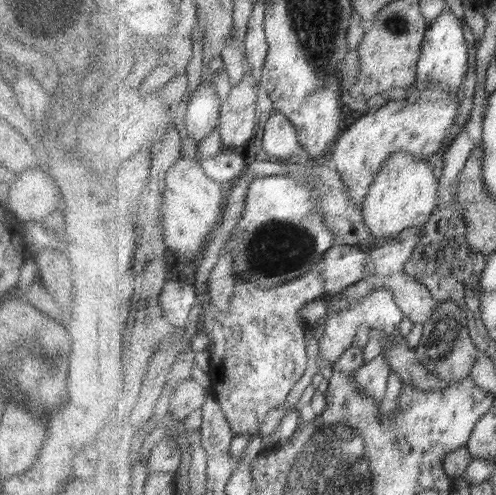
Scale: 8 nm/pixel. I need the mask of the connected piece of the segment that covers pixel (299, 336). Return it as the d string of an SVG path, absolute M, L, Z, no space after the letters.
M315 266L305 270L299 278L271 290L257 286L254 282L250 282L249 278L237 277L234 297L228 312L222 312L210 298L205 299L205 311L199 328L207 332L207 336L212 340L212 344L208 347L211 352L210 370L207 373L211 382L210 391L221 404L225 418L236 436L257 435L271 412L285 403L291 388L303 378L309 356L305 346L307 324L300 317L300 310L306 304L323 299L325 296L328 296L326 281L322 278L321 268Z

